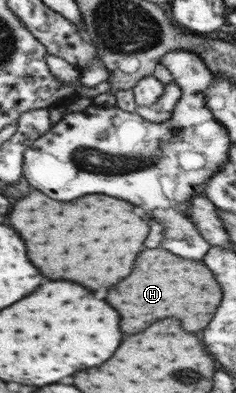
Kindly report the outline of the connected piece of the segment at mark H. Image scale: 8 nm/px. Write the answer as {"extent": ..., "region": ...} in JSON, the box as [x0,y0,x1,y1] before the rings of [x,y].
{"extent":[104,249,220,335],"region":[[[144,249],[136,257],[132,273],[126,279],[122,279],[120,283],[116,283],[114,287],[110,287],[104,299],[122,315],[120,317],[120,331],[122,333],[134,335],[134,333],[142,331],[144,327],[148,327],[148,323],[152,323],[154,319],[162,319],[162,317],[176,317],[186,331],[196,331],[196,329],[206,327],[206,323],[212,319],[212,313],[216,311],[218,301],[220,301],[220,287],[214,283],[212,273],[202,263],[178,259],[176,255],[172,255],[164,249]]]}

